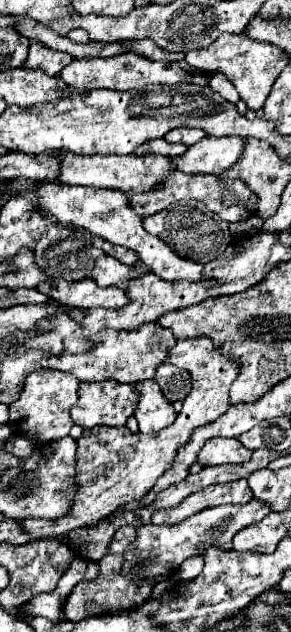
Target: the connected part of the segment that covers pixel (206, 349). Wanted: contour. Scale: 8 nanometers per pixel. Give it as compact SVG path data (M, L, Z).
M188 338L178 340L174 346L174 352L170 352L170 364L178 368L186 368L194 380L190 394L184 398L184 406L180 414L176 416L174 424L166 426L160 432L154 434L132 434L128 426L98 426L88 428L78 438L78 454L76 454L76 480L78 480L78 494L74 498L74 504L70 510L58 518L58 520L24 520L20 526L32 540L44 540L52 536L64 536L74 528L94 524L108 514L112 514L118 506L142 498L170 468L170 460L174 460L174 452L182 444L186 444L186 438L190 438L190 432L198 426L204 426L208 422L214 422L222 412L228 408L228 390L232 382L238 376L238 364L232 360L226 360L220 352L214 350L214 344L210 338Z

